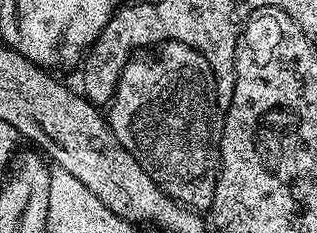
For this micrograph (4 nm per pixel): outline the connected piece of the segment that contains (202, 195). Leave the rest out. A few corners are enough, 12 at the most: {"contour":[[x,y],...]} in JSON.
{"contour":[[178,41],[125,64],[109,130],[173,201],[212,210],[213,72]]}

